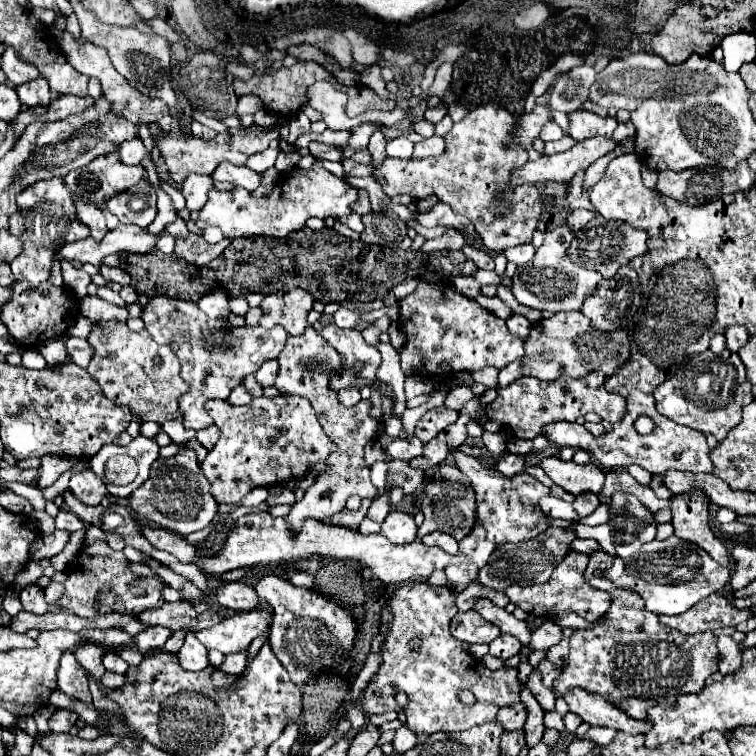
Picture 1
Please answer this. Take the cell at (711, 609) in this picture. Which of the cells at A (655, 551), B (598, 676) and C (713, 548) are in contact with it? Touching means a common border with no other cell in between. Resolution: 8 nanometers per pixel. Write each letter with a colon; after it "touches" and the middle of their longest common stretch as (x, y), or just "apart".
A: touches (692, 605)
B: touches (680, 631)
C: apart

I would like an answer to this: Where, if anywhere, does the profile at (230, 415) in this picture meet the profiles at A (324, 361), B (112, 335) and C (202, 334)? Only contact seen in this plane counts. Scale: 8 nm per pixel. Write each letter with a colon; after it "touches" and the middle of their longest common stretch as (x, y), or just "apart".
A: touches (317, 421)
B: apart
C: touches (207, 411)

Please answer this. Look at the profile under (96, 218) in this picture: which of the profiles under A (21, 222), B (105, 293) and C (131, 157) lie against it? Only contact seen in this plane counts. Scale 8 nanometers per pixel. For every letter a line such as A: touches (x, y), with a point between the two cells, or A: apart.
A: touches (79, 220)
B: apart
C: apart

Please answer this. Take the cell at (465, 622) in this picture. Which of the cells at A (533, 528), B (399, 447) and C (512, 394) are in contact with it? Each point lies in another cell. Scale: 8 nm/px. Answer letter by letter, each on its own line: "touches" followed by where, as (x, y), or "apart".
A: apart
B: apart
C: apart

